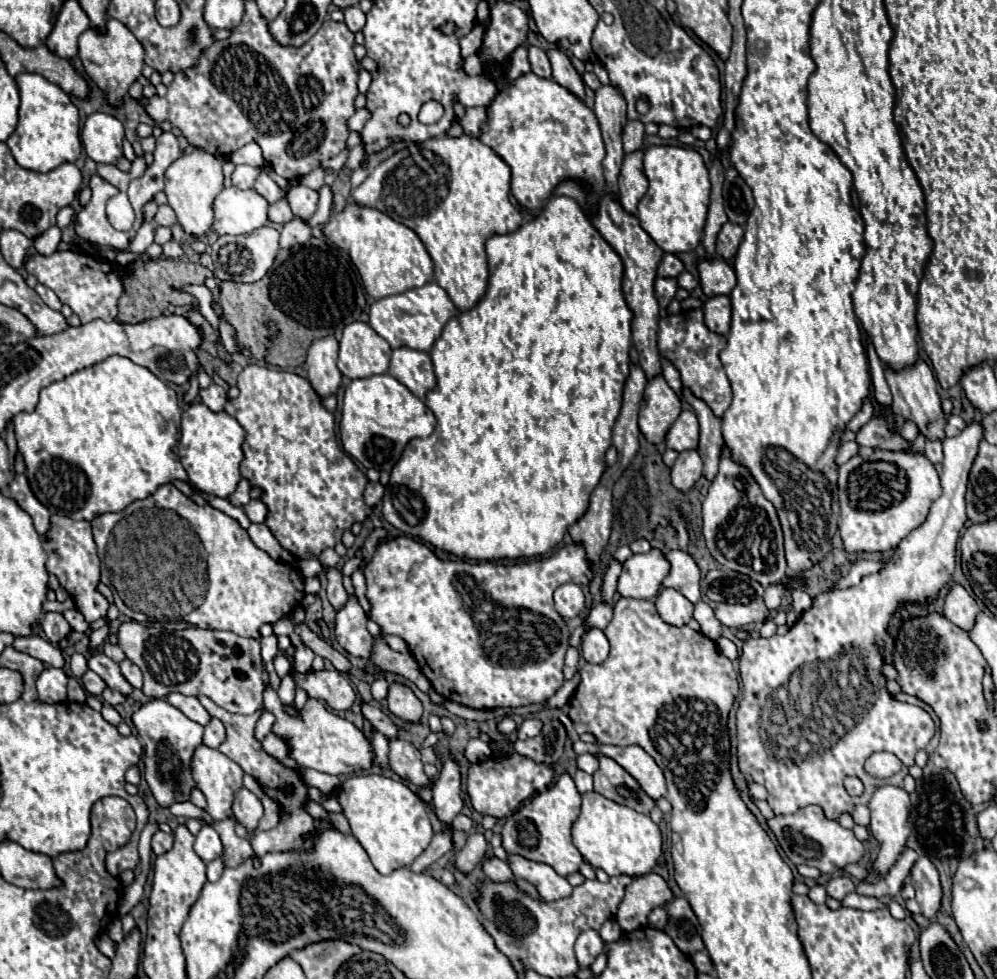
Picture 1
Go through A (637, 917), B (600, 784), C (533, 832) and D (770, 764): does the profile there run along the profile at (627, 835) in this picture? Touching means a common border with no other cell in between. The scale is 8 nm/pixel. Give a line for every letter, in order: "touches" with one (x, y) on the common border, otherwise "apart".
A: touches (642, 874)
B: touches (619, 803)
C: touches (571, 833)
D: apart

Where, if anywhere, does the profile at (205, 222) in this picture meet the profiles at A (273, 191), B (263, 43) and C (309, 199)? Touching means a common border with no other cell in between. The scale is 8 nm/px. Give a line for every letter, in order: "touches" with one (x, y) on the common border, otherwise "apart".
A: apart
B: touches (210, 153)
C: apart

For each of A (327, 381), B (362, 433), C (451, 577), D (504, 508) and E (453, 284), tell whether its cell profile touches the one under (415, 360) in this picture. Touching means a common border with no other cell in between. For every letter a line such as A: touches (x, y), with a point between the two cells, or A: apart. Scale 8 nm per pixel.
A: apart
B: touches (405, 386)
C: apart
D: touches (433, 374)
E: apart

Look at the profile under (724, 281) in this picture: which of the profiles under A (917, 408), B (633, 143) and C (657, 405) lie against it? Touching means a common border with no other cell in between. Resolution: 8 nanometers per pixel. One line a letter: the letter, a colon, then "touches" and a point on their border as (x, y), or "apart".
A: apart
B: apart
C: apart

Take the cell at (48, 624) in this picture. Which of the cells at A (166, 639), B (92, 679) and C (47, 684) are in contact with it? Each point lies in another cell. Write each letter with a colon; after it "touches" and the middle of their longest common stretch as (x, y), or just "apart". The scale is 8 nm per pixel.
A: apart
B: apart
C: apart

